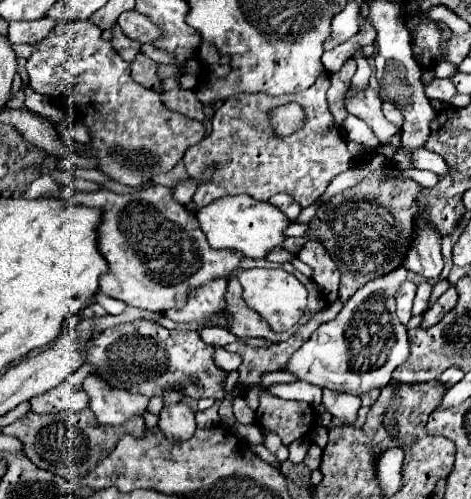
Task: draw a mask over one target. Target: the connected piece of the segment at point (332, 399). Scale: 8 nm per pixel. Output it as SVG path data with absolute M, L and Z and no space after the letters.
M324 388L322 404L334 418L338 418L346 426L354 424L358 418L358 410L360 410L358 396L348 396L346 392L332 392L332 390Z

